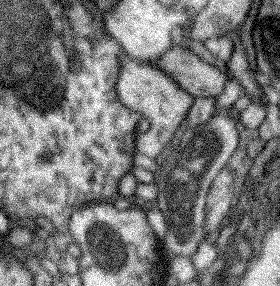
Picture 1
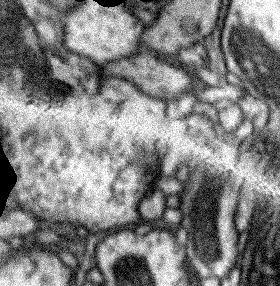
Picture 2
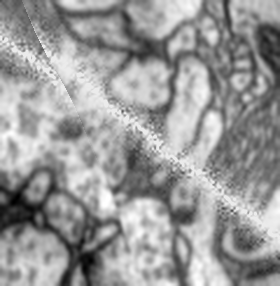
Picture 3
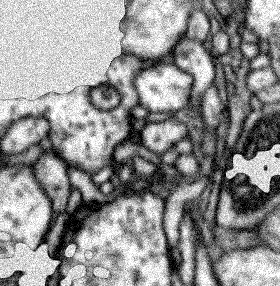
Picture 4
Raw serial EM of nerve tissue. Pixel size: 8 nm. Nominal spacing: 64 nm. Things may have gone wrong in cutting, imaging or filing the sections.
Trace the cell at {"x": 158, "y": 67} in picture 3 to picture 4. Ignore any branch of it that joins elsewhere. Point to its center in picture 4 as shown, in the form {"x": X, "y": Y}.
{"x": 163, "y": 88}

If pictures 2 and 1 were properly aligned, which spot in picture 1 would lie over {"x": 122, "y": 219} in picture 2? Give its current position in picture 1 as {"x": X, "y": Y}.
{"x": 100, "y": 194}

